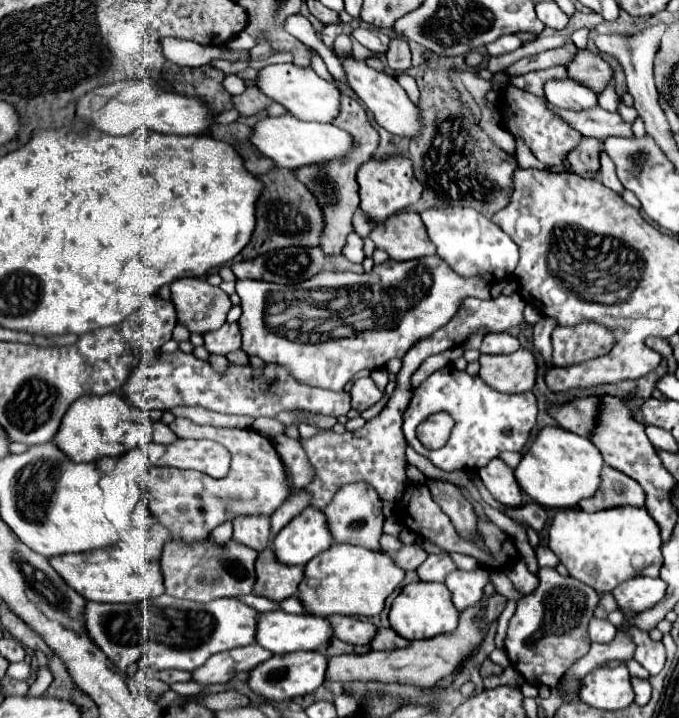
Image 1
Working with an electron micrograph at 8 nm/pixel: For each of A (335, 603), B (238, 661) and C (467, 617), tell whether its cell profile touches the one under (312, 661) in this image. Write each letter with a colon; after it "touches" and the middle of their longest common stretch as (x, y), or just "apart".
A: apart
B: touches (260, 662)
C: touches (326, 668)

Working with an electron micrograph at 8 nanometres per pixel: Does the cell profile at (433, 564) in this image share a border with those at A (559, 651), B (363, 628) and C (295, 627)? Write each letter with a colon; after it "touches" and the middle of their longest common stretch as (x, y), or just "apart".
A: apart
B: apart
C: apart

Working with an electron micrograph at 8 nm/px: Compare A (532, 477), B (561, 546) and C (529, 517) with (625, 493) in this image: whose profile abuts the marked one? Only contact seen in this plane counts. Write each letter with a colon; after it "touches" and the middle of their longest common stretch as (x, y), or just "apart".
A: touches (596, 489)
B: touches (609, 508)
C: apart

